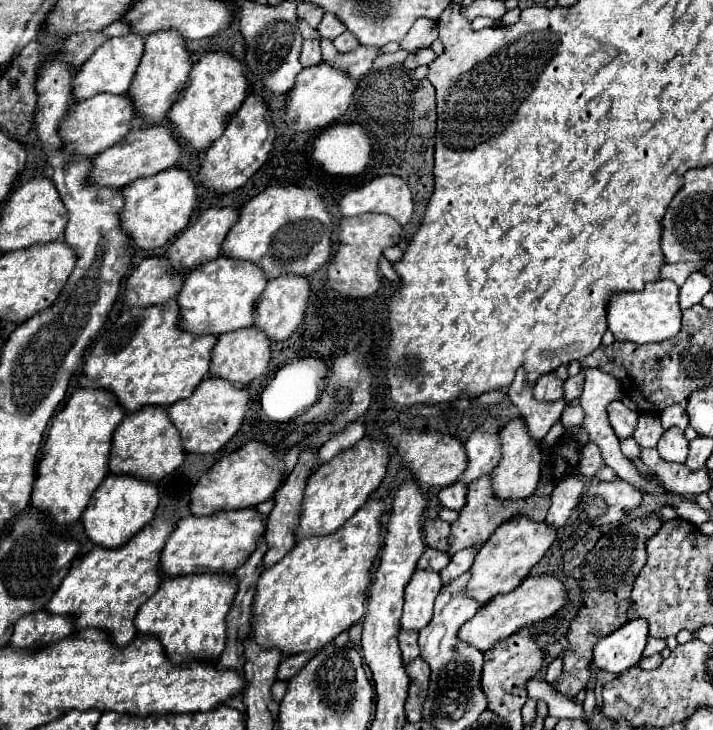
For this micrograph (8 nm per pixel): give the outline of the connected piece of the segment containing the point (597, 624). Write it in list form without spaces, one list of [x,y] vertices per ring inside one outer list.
[[[650,512],[644,518],[618,524],[608,534],[604,534],[596,542],[594,550],[588,554],[586,566],[582,568],[584,592],[586,592],[584,606],[580,608],[578,616],[570,624],[570,632],[568,632],[570,648],[564,656],[564,670],[560,678],[552,684],[556,692],[574,698],[580,690],[584,690],[590,678],[592,648],[600,638],[612,634],[614,630],[618,630],[622,624],[628,622],[626,610],[630,606],[630,590],[638,572],[646,564],[646,542],[660,530],[662,524],[664,520],[656,512]]]

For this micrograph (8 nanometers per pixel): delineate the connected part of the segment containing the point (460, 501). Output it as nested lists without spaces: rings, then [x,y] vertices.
[[[454,482],[446,488],[442,488],[438,492],[438,500],[442,502],[444,508],[450,508],[450,510],[460,510],[464,504],[466,504],[466,486],[460,484],[460,482]]]

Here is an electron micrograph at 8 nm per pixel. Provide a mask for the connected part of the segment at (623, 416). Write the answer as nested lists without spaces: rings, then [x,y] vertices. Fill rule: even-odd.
[[[614,400],[612,404],[608,404],[608,418],[610,418],[610,424],[612,424],[616,436],[620,440],[624,440],[624,438],[632,436],[634,426],[638,422],[638,412],[632,412],[620,400]]]

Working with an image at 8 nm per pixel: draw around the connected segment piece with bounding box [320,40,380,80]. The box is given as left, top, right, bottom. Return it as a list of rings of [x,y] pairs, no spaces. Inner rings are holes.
[[[322,40],[320,46],[322,46],[322,56],[324,56],[324,60],[326,60],[332,68],[336,68],[336,70],[340,70],[340,72],[346,72],[346,74],[348,74],[350,78],[354,78],[354,80],[358,80],[362,74],[366,74],[366,72],[370,70],[374,58],[376,58],[378,52],[380,52],[378,48],[358,46],[356,50],[348,52],[348,54],[340,54],[330,40]]]

